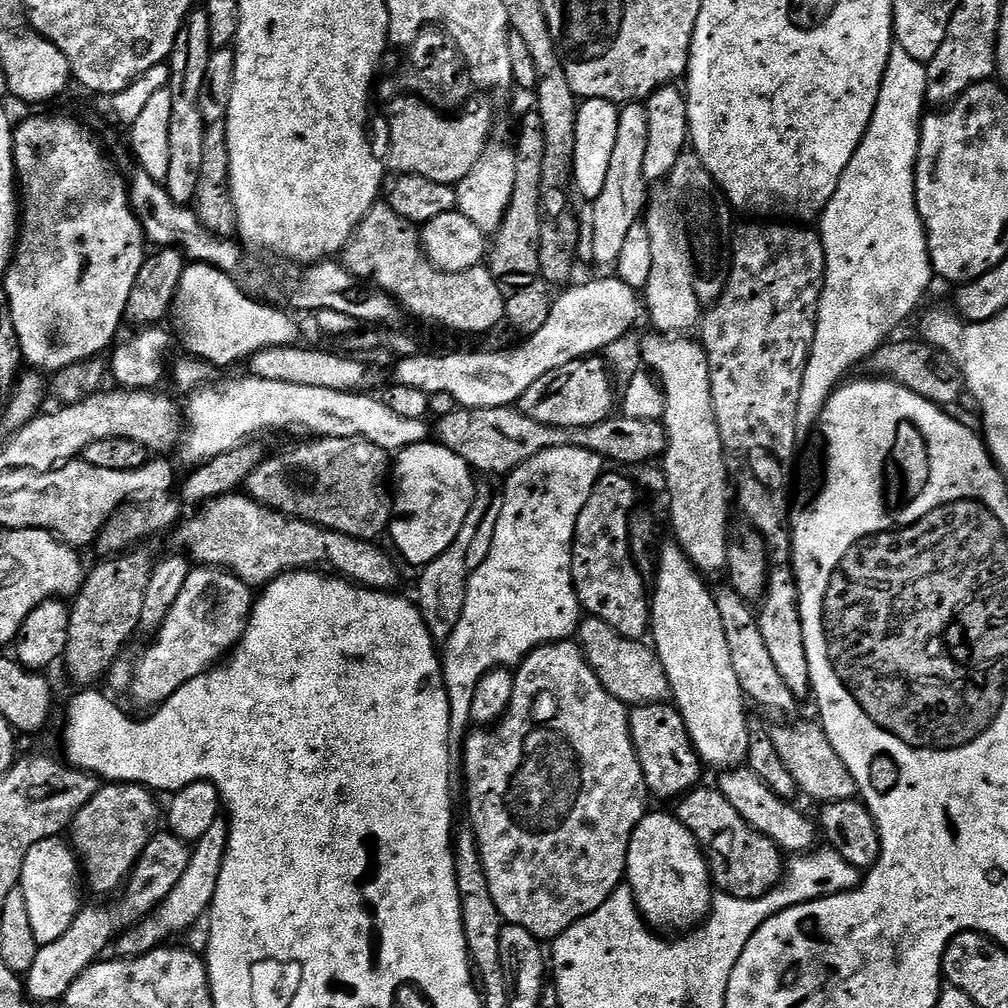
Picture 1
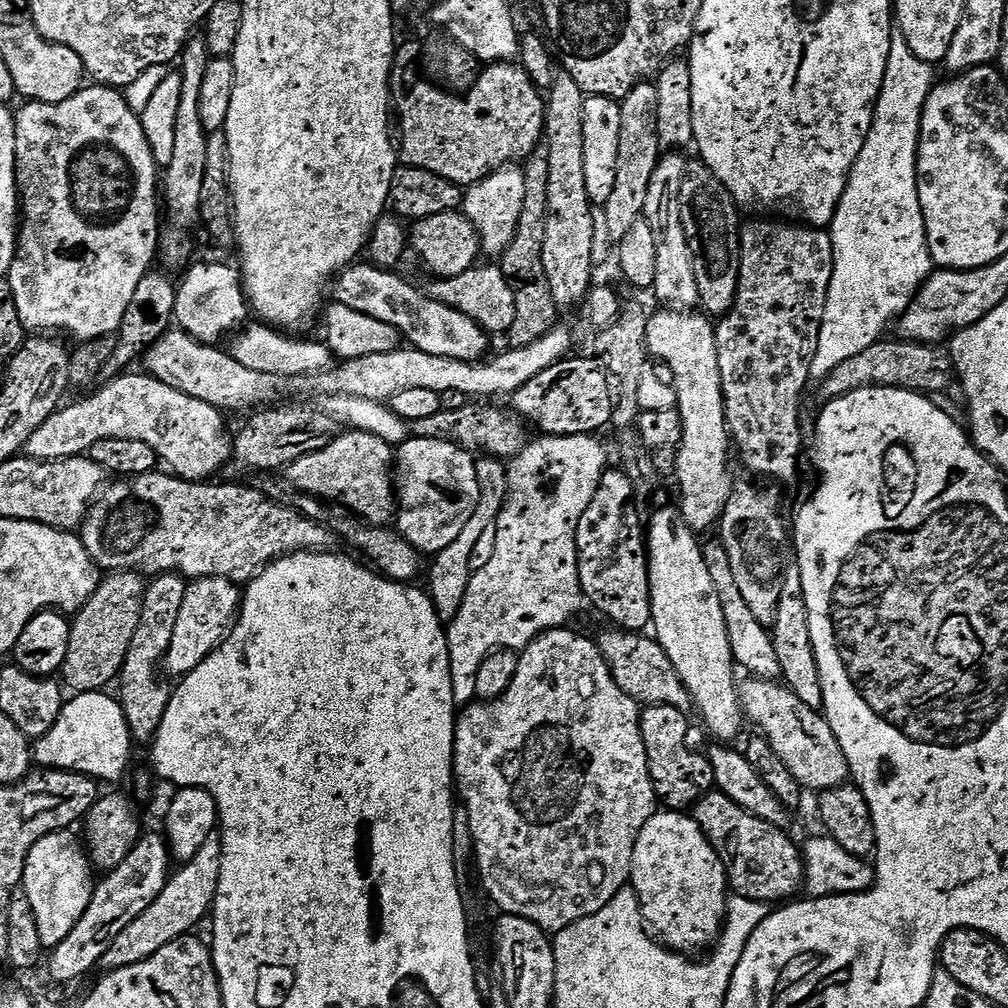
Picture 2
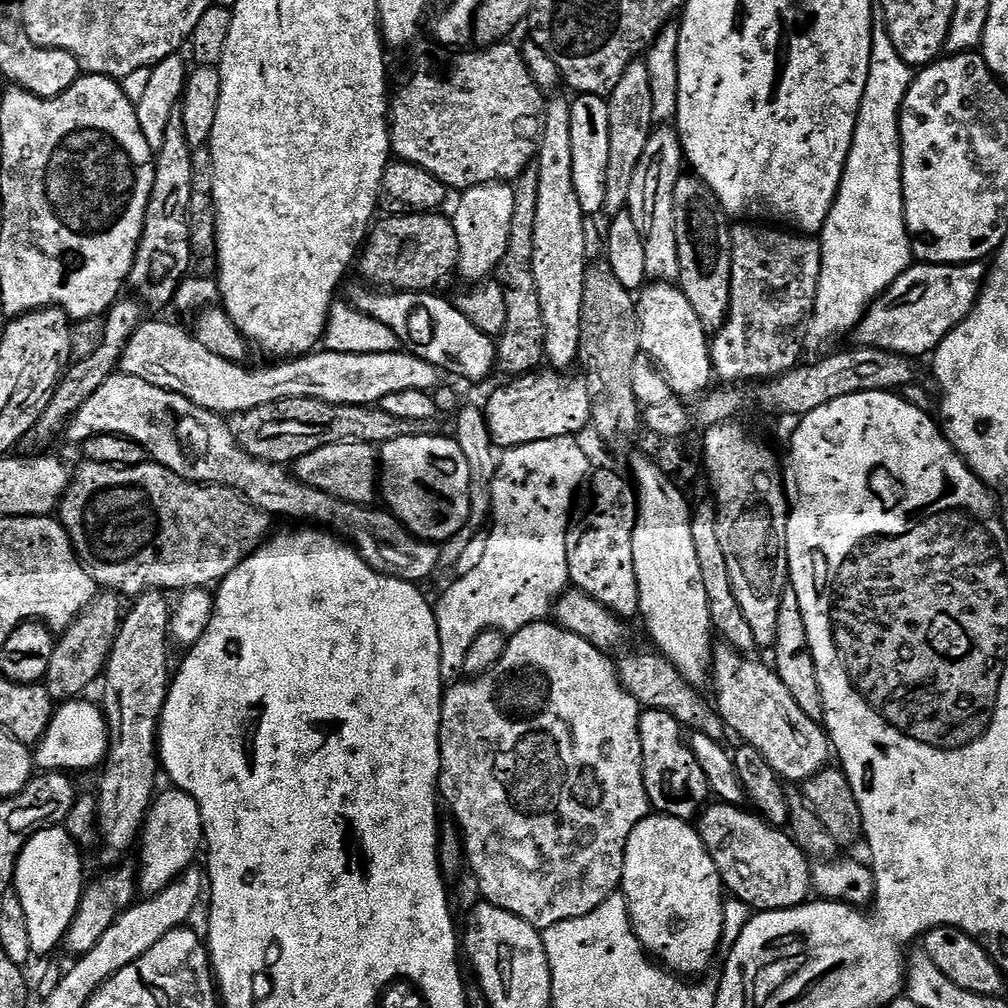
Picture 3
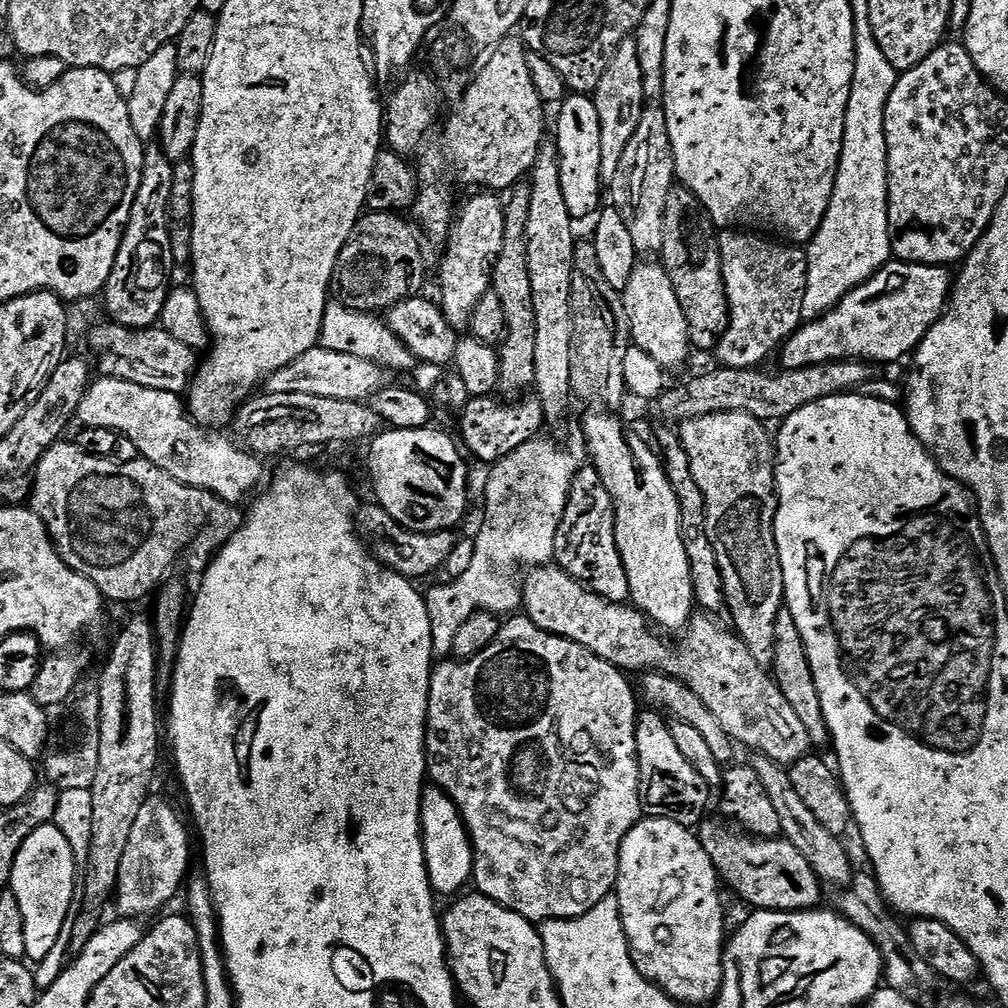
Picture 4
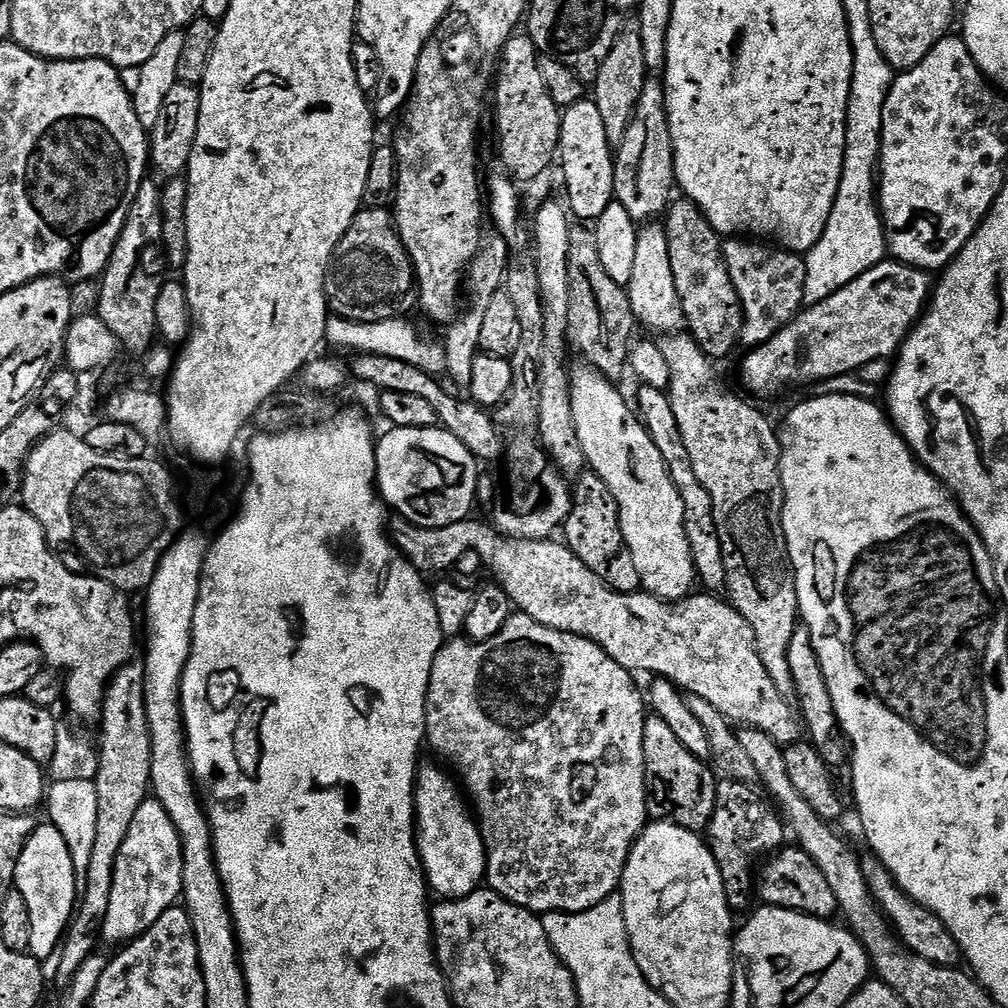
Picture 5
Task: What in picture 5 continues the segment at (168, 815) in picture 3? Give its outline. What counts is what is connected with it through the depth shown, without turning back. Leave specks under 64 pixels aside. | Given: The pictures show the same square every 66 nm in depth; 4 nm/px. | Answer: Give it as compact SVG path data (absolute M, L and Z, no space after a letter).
M154 798L146 799L138 806L138 814L134 814L134 822L126 830L126 842L118 850L118 862L114 862L114 882L110 886L110 906L102 923L102 936L115 946L135 940L148 931L149 924L169 915L168 907L181 896L180 837L164 807Z

